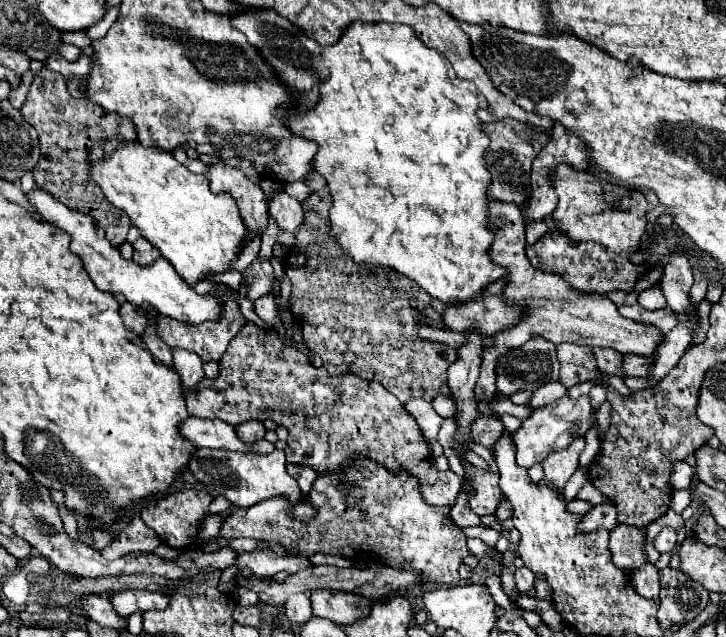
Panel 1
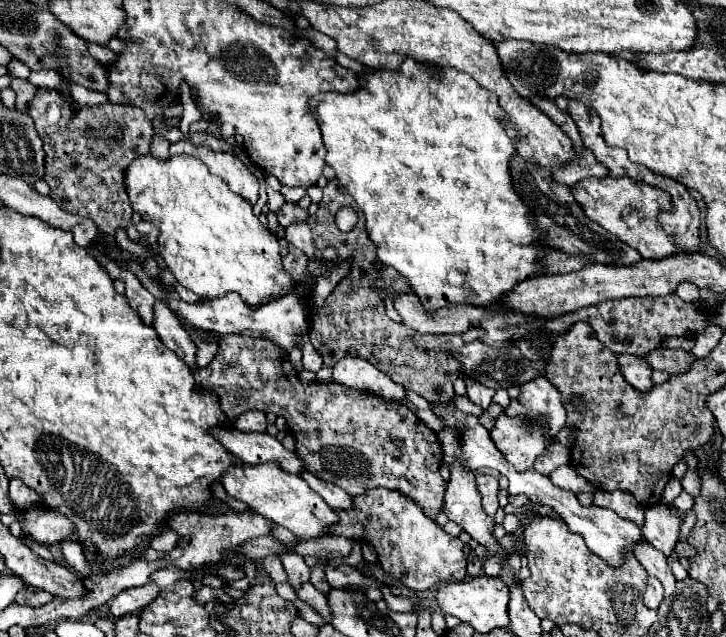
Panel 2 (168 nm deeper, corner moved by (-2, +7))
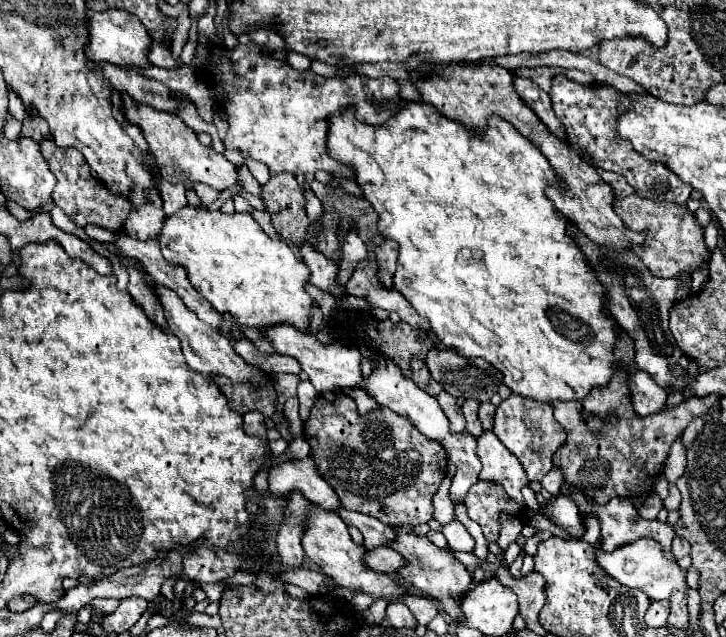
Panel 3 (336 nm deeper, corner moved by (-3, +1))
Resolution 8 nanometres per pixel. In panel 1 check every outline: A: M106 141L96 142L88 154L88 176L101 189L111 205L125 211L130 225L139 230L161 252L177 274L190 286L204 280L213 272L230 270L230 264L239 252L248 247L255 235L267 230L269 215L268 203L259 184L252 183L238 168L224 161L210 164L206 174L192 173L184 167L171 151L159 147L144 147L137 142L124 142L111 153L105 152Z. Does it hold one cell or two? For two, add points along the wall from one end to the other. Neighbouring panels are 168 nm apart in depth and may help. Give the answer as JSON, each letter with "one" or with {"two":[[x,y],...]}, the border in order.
{"A":{"two":[[206,174],[209,188],[216,194],[226,193],[238,210],[245,227],[240,250]]}}

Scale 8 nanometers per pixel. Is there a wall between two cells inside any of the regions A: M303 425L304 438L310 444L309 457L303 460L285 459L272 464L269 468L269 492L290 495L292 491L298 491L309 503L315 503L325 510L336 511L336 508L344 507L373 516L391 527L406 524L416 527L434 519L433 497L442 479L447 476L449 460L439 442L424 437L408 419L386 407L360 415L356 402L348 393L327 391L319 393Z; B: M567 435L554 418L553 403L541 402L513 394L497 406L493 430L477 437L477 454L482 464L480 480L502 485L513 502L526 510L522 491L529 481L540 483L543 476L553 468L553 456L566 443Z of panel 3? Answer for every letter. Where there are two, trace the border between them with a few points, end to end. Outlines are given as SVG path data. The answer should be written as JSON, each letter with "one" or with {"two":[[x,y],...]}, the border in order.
{"A":{"two":[[309,456],[315,464],[316,471],[333,489],[341,506]]},"B":{"two":[[493,430],[499,441],[517,457],[529,480]]}}

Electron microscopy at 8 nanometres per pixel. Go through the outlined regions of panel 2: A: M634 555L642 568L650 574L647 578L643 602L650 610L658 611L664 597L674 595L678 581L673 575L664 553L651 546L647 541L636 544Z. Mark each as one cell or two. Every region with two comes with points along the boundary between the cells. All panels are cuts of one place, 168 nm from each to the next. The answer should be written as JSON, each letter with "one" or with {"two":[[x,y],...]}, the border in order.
{"A":{"two":[[650,576],[653,575],[660,582],[664,596]]}}

